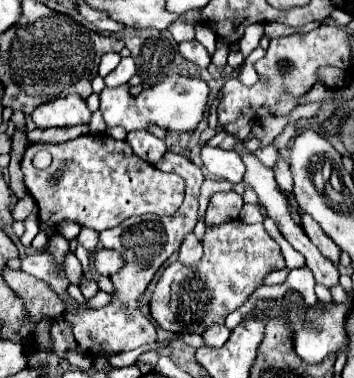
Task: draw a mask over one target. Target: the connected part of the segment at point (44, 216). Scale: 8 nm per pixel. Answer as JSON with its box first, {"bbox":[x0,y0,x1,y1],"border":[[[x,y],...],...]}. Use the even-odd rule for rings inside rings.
{"bbox":[22,134,184,232],"border":[[[84,134],[84,136],[78,136],[78,138],[58,144],[58,146],[30,144],[22,158],[22,172],[24,172],[24,184],[30,192],[30,196],[38,204],[38,218],[40,218],[40,222],[44,222],[48,226],[60,226],[62,222],[74,222],[84,228],[102,232],[102,230],[122,224],[124,218],[132,218],[132,216],[140,216],[140,214],[170,216],[180,208],[180,204],[184,200],[184,180],[178,174],[166,174],[166,172],[158,170],[156,166],[138,158],[132,152],[132,148],[128,146],[128,142],[118,142],[106,134],[100,134],[100,136]],[[40,150],[48,150],[52,154],[52,164],[46,170],[38,170],[32,164],[36,152],[40,152]],[[62,162],[68,162],[68,164],[64,166],[64,172],[58,176],[56,172],[62,166]]]}

